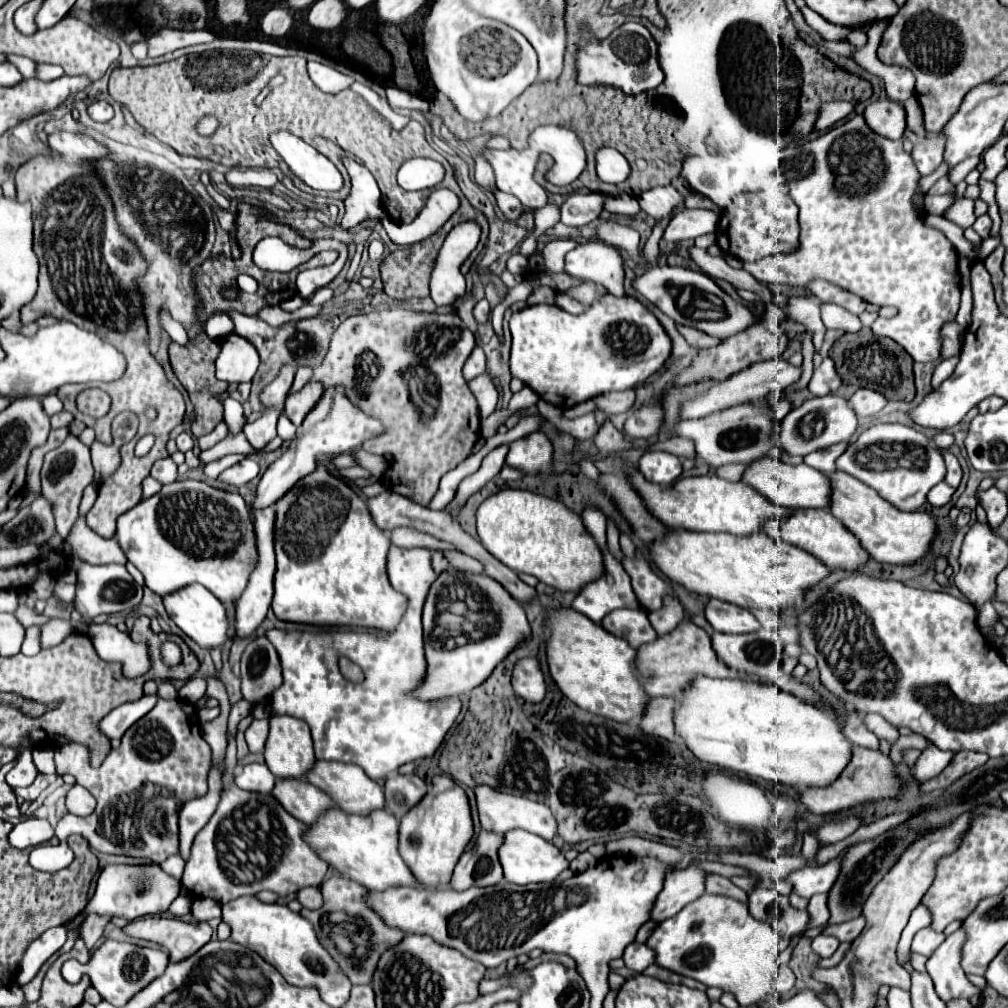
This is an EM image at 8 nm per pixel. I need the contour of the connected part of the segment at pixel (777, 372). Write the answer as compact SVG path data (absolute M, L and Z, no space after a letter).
M781 358L779 360L757 362L757 364L749 366L747 370L741 370L739 374L727 378L725 382L715 384L705 394L699 394L693 400L689 400L683 406L683 420L687 420L687 418L703 418L703 416L709 416L709 414L713 414L717 410L737 406L741 402L755 402L755 400L765 398L771 392L779 392L781 394L787 386L795 384L801 378L801 374L803 374L803 368L801 366L793 366L793 364L789 364L787 360L781 360Z

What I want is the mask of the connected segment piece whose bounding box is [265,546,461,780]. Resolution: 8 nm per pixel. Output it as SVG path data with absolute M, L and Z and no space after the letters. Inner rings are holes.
M397 546L389 548L387 554L387 576L391 586L409 598L407 612L403 614L399 626L391 634L359 634L359 632L279 632L267 630L265 636L279 652L283 668L283 684L271 694L273 714L289 714L299 720L305 720L311 728L315 756L319 760L335 760L357 764L365 770L371 780L381 780L389 772L395 772L407 762L419 758L431 758L441 746L445 734L457 720L461 712L459 698L441 698L435 702L421 702L409 696L425 678L425 654L423 654L423 628L421 628L421 610L429 592L429 586L435 582L435 572L431 568L431 552L425 548L403 550ZM347 656L351 662L359 664L365 672L361 684L345 680L339 672L337 658Z

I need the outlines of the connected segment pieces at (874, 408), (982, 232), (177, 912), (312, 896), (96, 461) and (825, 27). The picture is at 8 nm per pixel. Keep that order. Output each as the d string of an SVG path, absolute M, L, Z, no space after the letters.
M859 388L859 390L851 396L851 400L849 400L851 408L855 410L855 414L857 414L859 418L875 416L877 412L881 412L881 410L885 408L887 402L889 402L889 400L887 400L883 394L875 392L875 390L871 390L871 388Z
M989 214L979 216L977 222L973 224L973 228L975 228L975 232L977 232L981 238L987 238L987 236L989 236L989 230L991 230L991 218L989 218Z
M177 896L173 900L173 904L169 906L169 912L173 916L185 916L185 914L189 914L191 912L191 898L189 896Z
M305 888L305 890L299 890L297 900L301 902L303 908L309 908L309 910L317 910L317 908L323 906L323 898L321 898L321 890L319 890L319 888Z
M93 442L91 460L95 468L95 482L101 482L119 466L119 448Z
M801 8L801 12L803 12L807 24L809 24L811 28L815 28L825 40L847 38L849 32L851 32L851 28L847 28L847 26L839 26L839 24L833 24L833 22L829 22L829 20L825 20L823 16L819 16L817 12L813 12L811 8Z

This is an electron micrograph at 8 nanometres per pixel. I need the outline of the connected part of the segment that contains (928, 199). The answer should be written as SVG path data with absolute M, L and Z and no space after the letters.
M925 196L925 210L929 214L943 214L953 204L951 196Z

